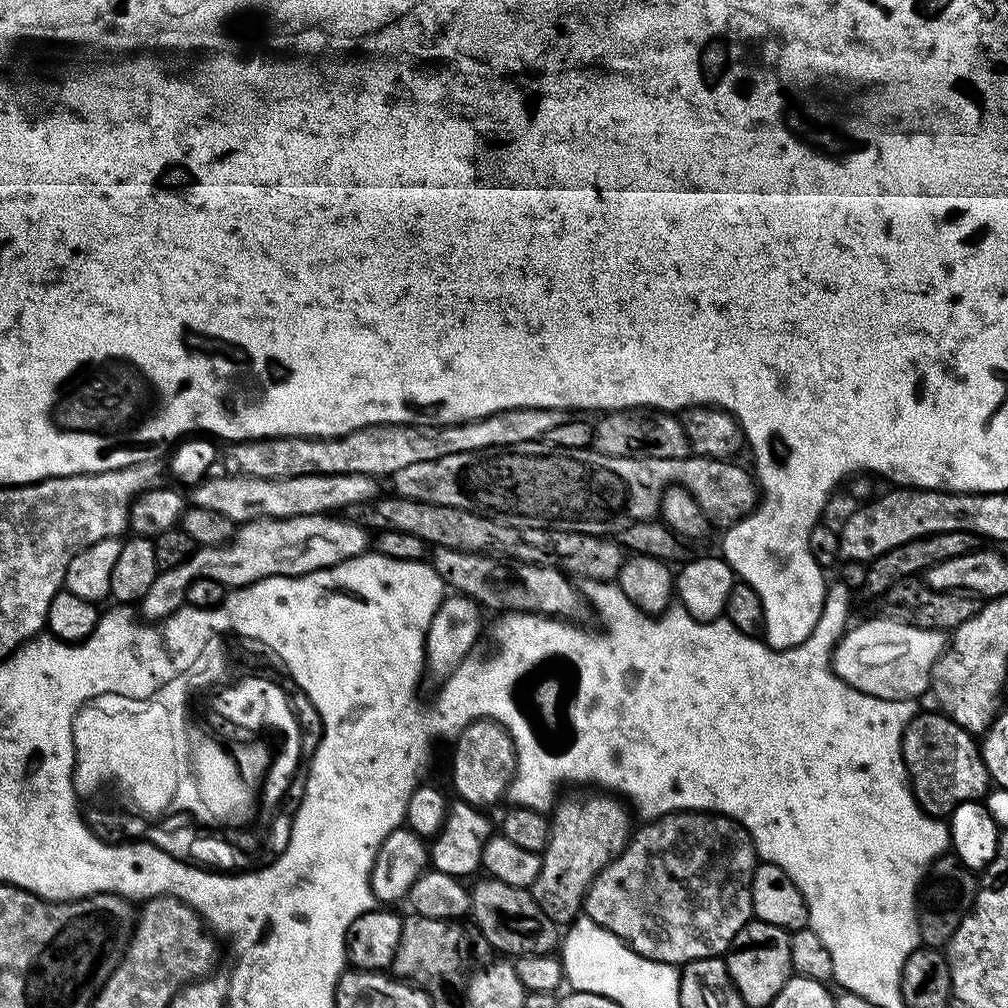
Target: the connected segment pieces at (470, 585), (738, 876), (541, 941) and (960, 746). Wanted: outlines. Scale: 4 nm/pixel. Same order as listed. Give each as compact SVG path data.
M436 548L433 553L430 563L449 589L455 590L461 596L468 596L485 609L493 608L496 614L534 612L542 616L554 616L565 622L580 622L590 612L581 589L575 588L572 585L575 583L559 568L524 566L519 569L520 580L508 581L504 576L488 576L488 566L478 561L481 559L477 553L459 552L449 548Z
M691 810L686 812L668 812L664 816L658 816L654 820L647 821L647 823L645 823L643 826L640 827L637 827L635 831L631 833L629 842L626 845L626 847L622 849L621 852L617 856L615 856L615 858L612 859L612 861L609 864L607 864L606 867L603 868L601 872L599 872L596 875L596 877L592 880L592 884L594 885L594 896L596 896L596 898L594 898L594 896L589 896L592 900L592 902L590 902L590 906L592 906L592 912L589 916L587 916L587 919L593 920L594 923L596 923L598 926L602 926L606 930L610 930L612 933L615 934L615 936L617 936L617 938L623 940L624 943L629 944L630 947L632 947L632 949L634 949L634 951L637 952L638 955L645 956L647 960L657 960L658 962L662 962L663 964L670 964L673 966L683 966L685 964L689 964L689 962L692 960L711 960L713 958L723 957L725 953L727 953L732 943L732 939L735 938L736 935L738 934L738 930L718 930L718 932L720 932L720 934L716 934L716 936L718 936L718 940L714 938L714 944L712 944L712 946L690 946L690 930L696 930L696 918L698 918L698 912L700 912L700 914L704 912L704 910L700 908L700 902L702 902L702 892L752 892L752 879L754 878L754 870L756 869L758 858L746 858L746 856L757 856L757 855L740 854L740 852L738 852L738 850L742 850L742 848L740 848L740 844L744 844L744 842L740 842L740 840L736 840L736 836L734 836L734 834L726 834L726 830L722 830L722 828L718 828L718 814L709 814L706 812L693 812Z
M484 878L484 881L472 888L471 892L471 911L470 916L476 919L476 924L480 927L480 932L484 935L484 940L492 948L497 948L497 953L503 954L508 958L517 956L546 956L557 951L558 945L562 940L561 929L534 902L531 891L518 886L507 885L506 882L498 881L493 878Z
M971 732L964 736L904 736L904 767L908 770L912 793L916 795L920 809L937 818L947 817L959 804L971 804L987 797L990 791L990 777L982 748Z

